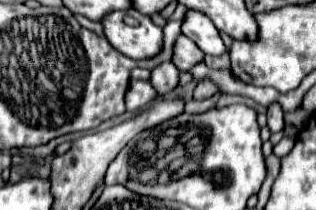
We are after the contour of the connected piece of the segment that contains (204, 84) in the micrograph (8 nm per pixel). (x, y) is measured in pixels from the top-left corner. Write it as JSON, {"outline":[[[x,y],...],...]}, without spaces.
{"outline":[[[202,79],[194,89],[194,99],[208,99],[208,97],[216,95],[218,91],[220,91],[220,87],[212,79]]]}

